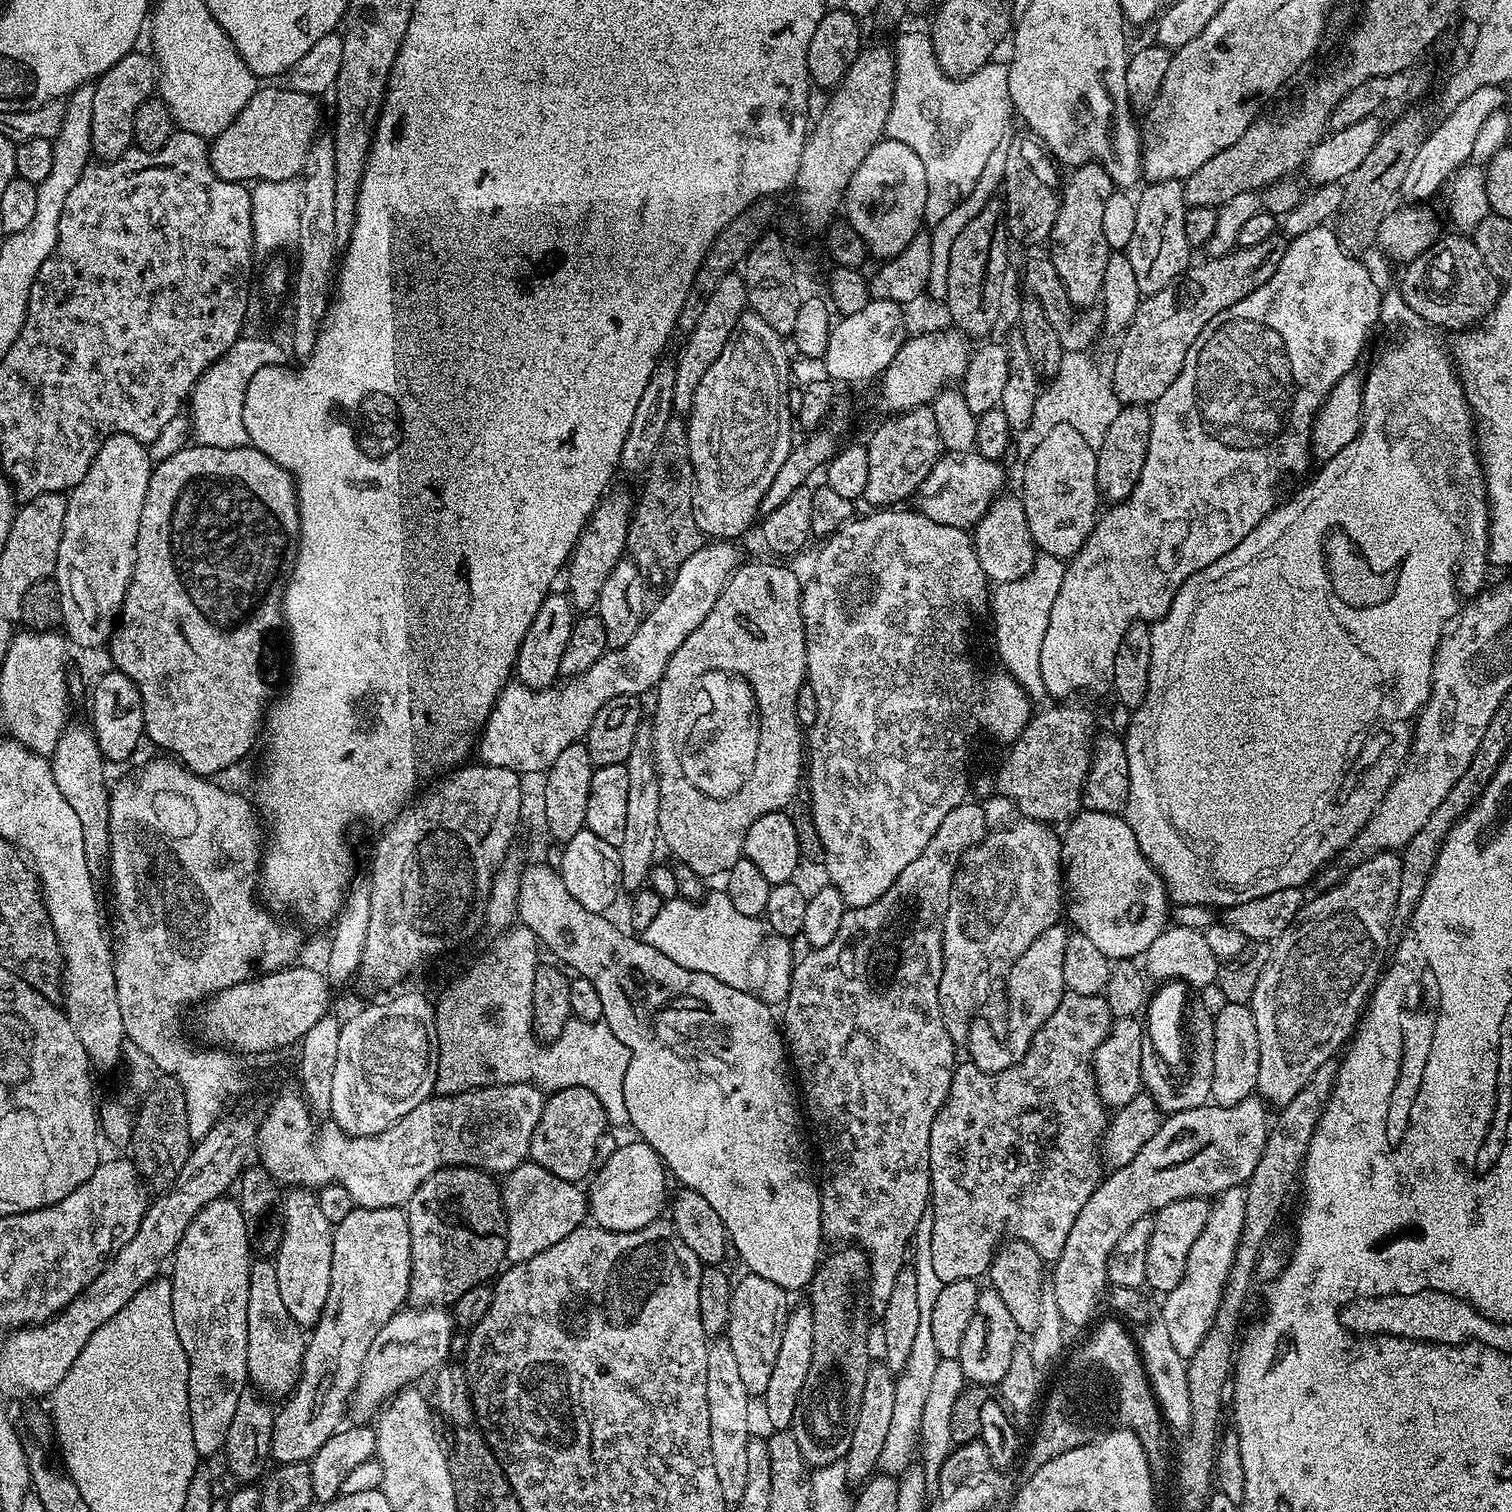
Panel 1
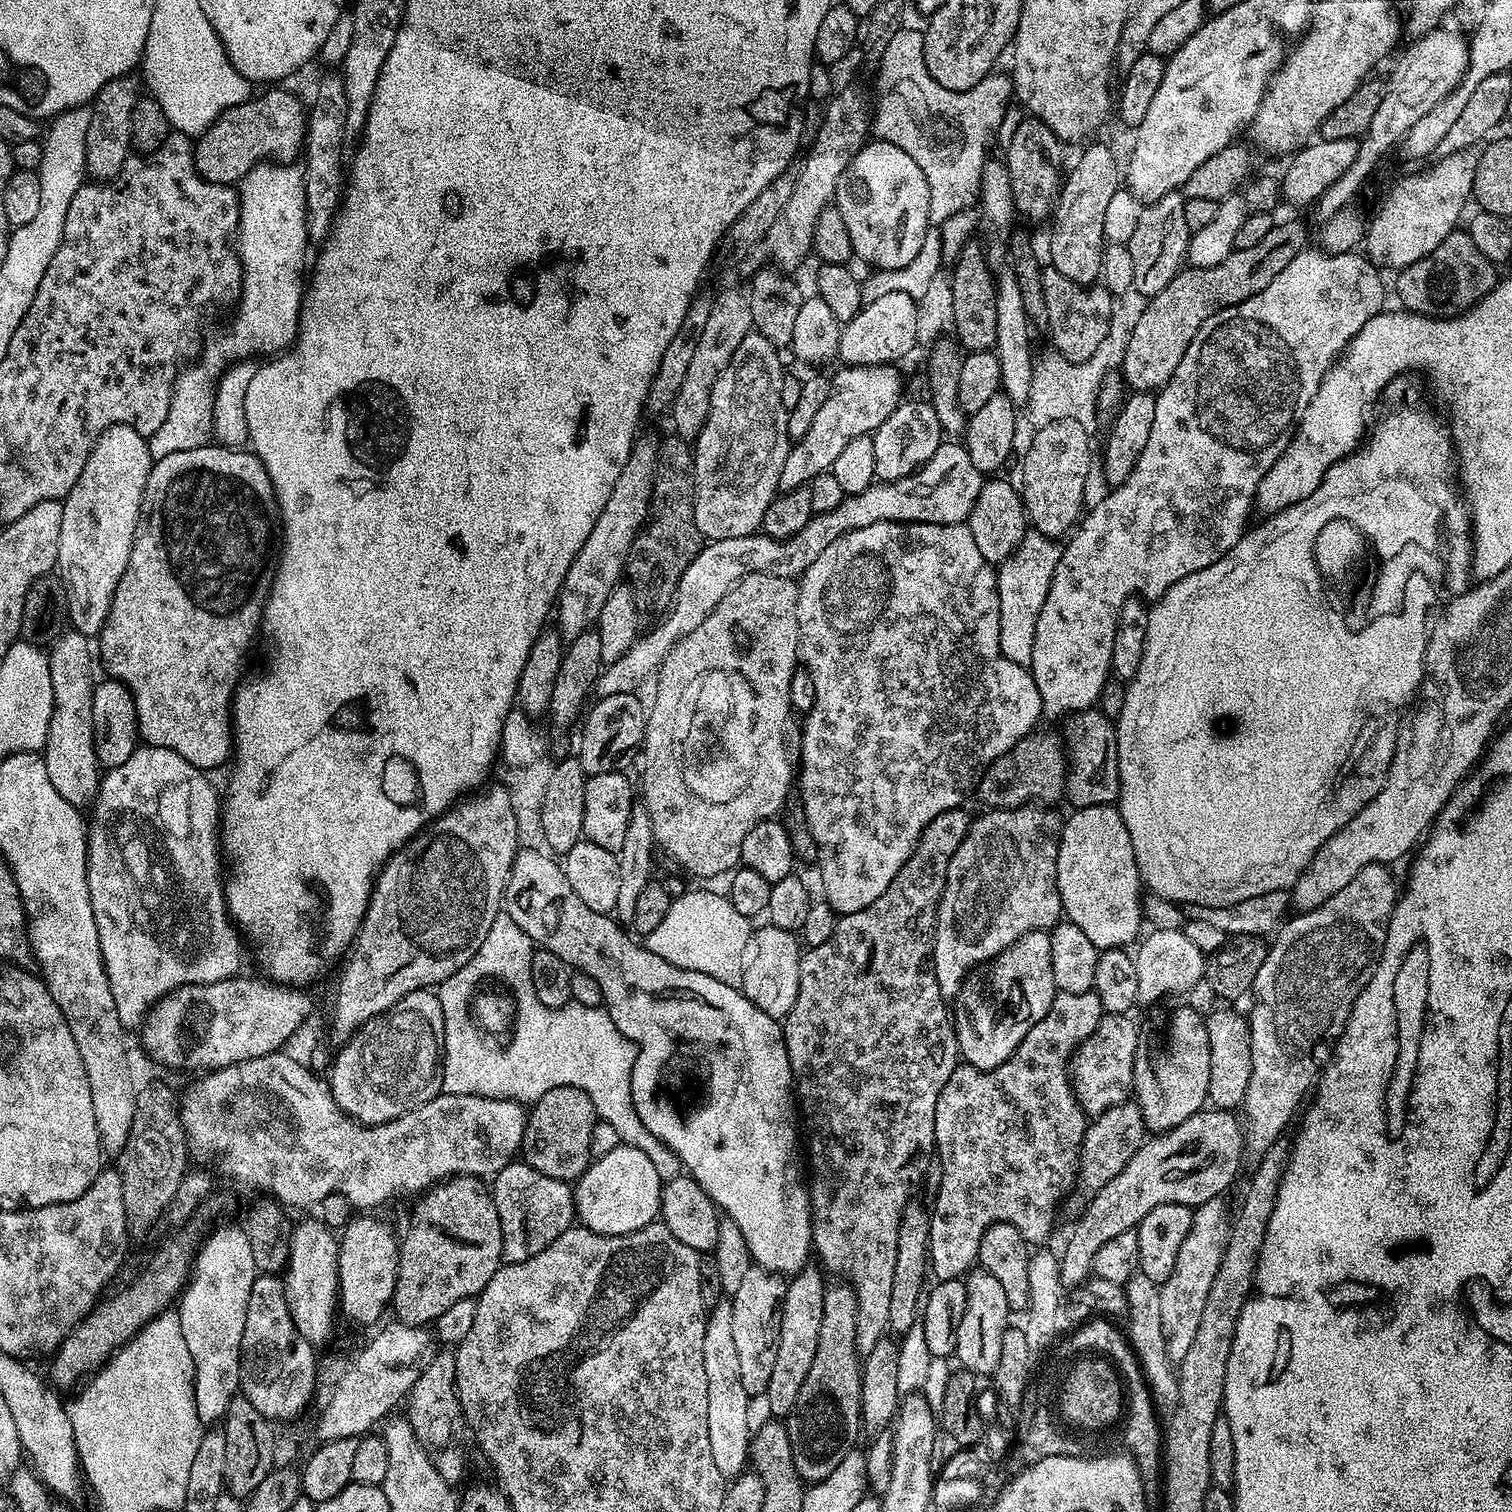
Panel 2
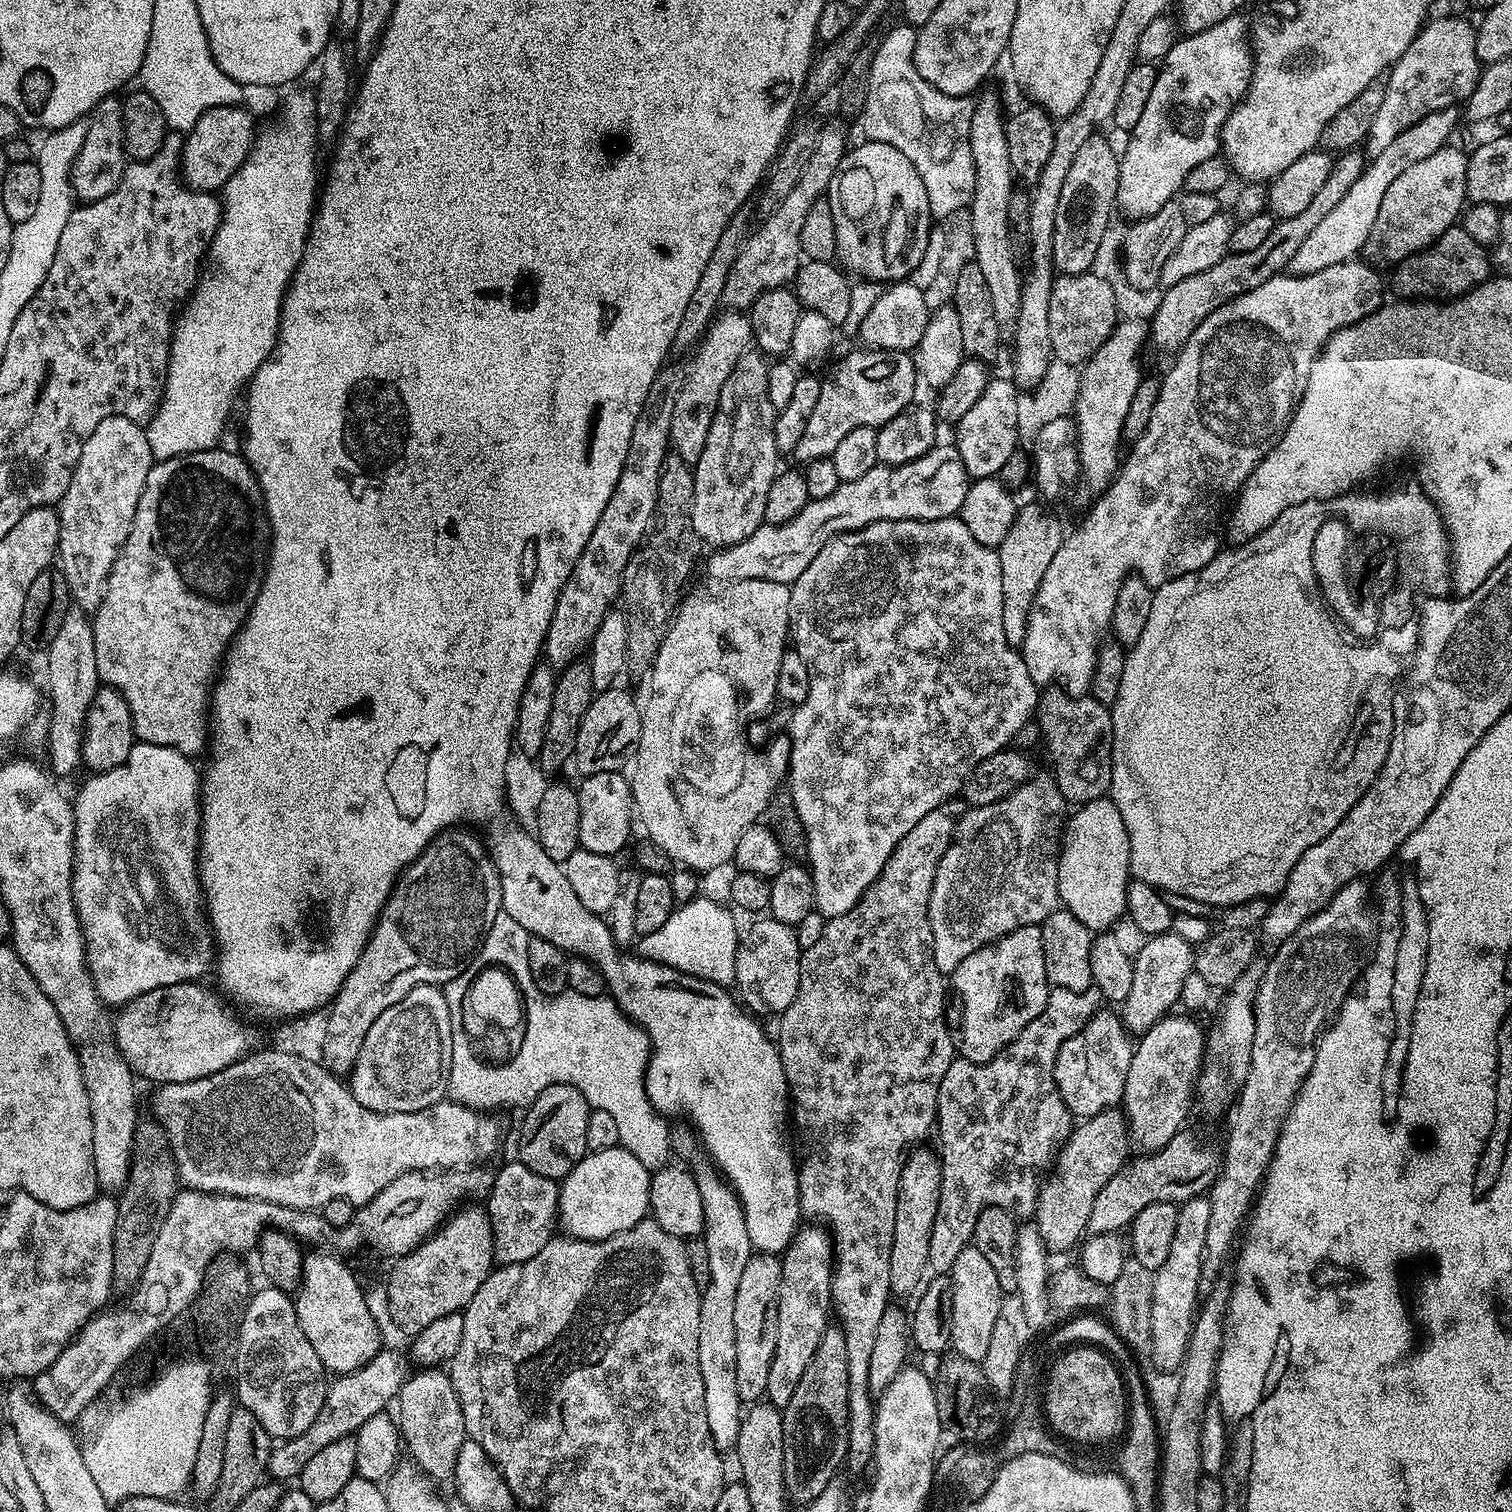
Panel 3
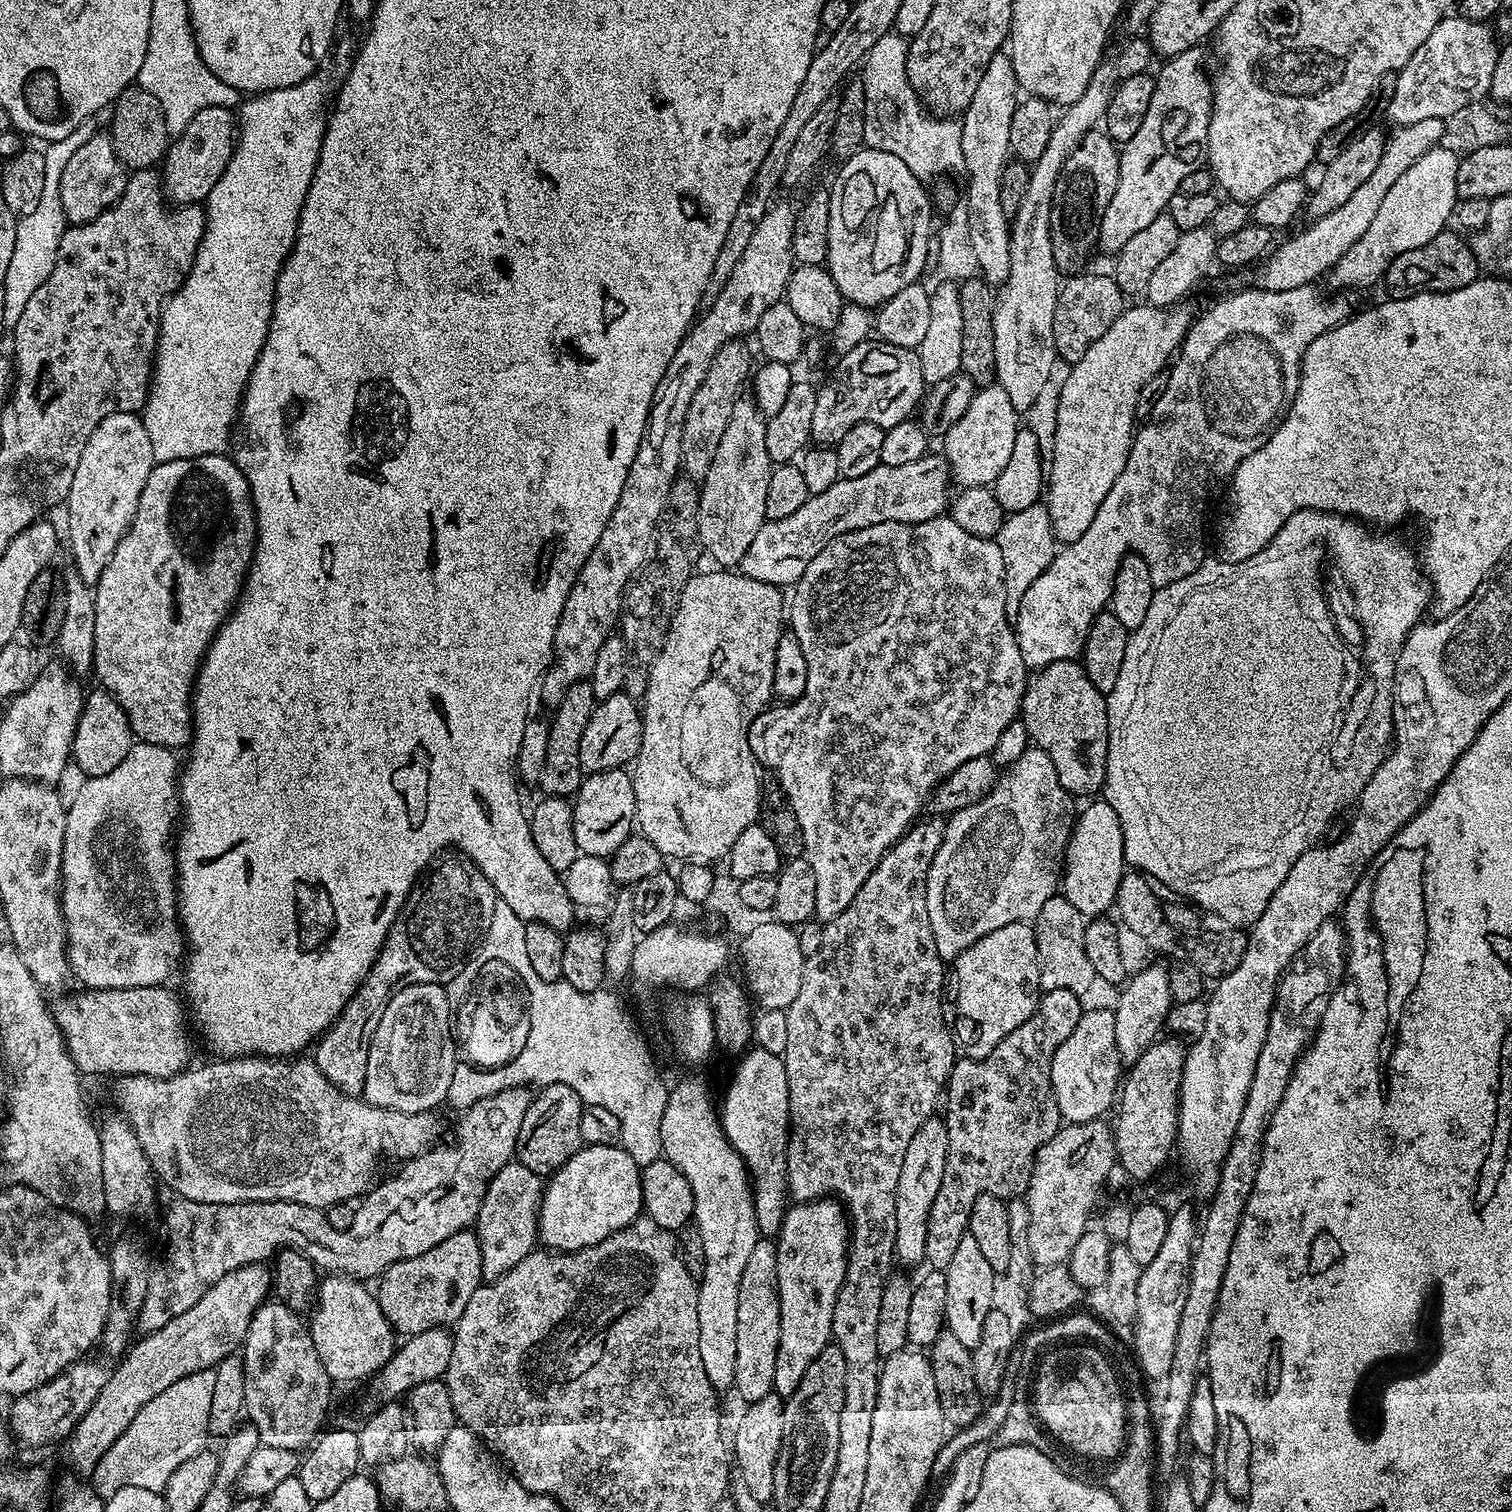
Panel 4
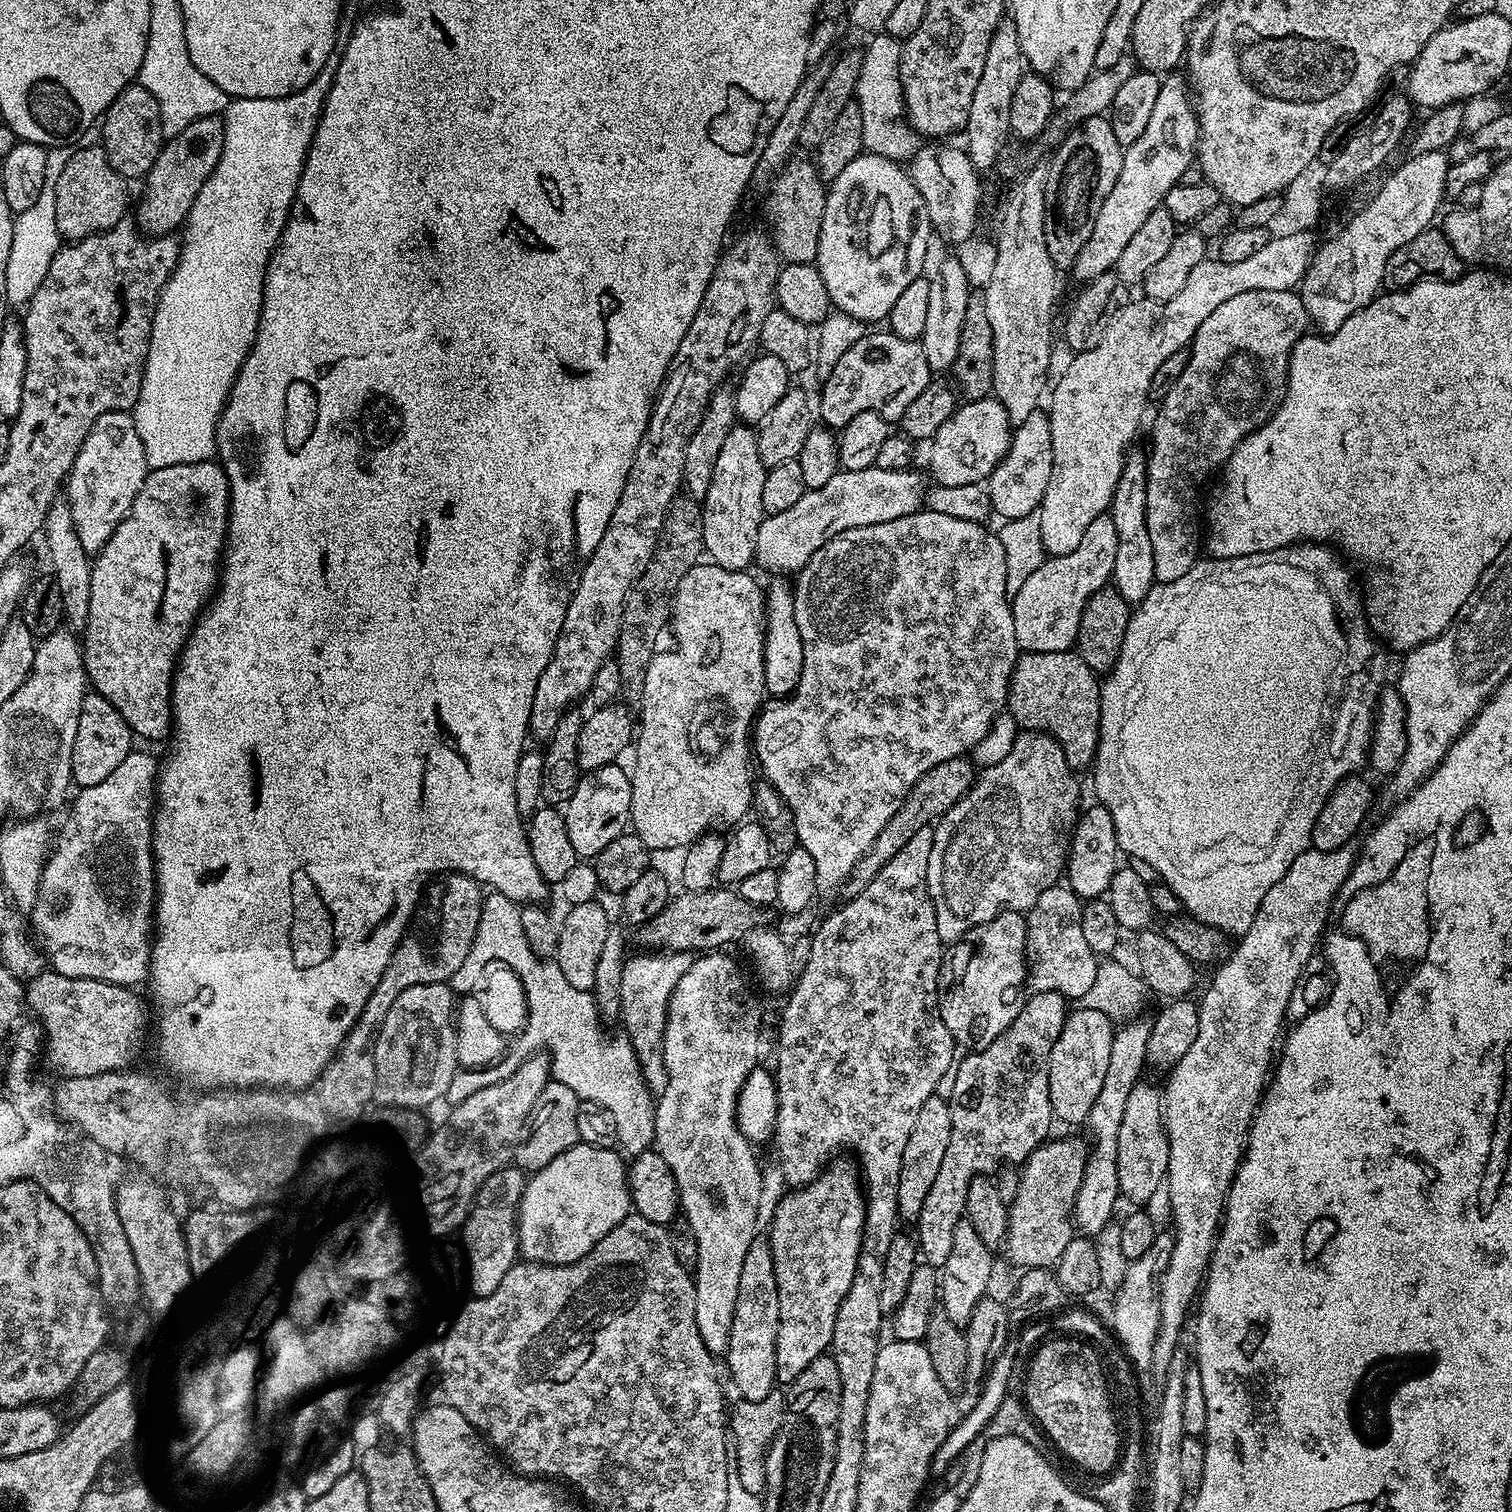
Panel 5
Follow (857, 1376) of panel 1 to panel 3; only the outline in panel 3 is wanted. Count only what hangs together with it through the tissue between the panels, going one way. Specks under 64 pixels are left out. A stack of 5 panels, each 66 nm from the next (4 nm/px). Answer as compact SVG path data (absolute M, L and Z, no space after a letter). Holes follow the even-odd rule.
M829 1326L822 1334L822 1342L818 1342L818 1350L814 1350L814 1358L810 1366L806 1366L806 1374L802 1374L802 1382L798 1382L798 1390L794 1390L794 1398L783 1408L784 1413L784 1481L789 1501L793 1505L806 1505L818 1498L832 1480L837 1479L836 1472L848 1458L848 1362L846 1360L846 1338L844 1331L838 1326Z

